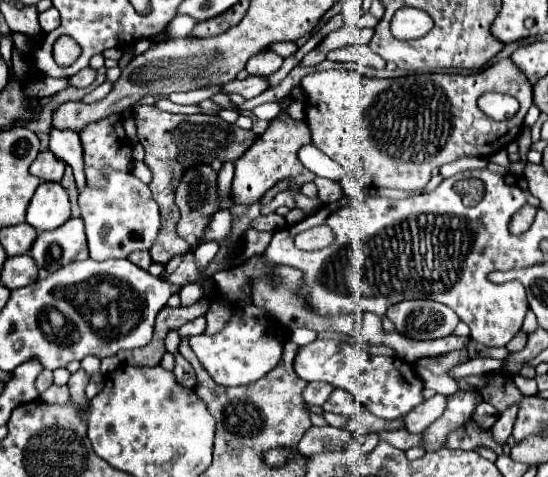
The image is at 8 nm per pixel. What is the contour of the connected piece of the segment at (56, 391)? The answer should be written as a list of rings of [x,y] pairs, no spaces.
[[[49,386],[47,392],[41,394],[41,400],[47,402],[47,404],[63,404],[63,402],[69,402],[69,388],[67,386]]]

